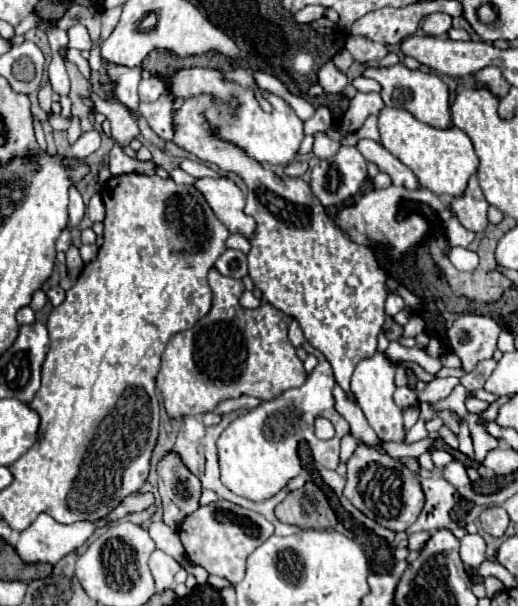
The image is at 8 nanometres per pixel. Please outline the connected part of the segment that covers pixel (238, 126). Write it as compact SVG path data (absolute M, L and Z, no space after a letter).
M179 68L173 70L169 76L169 88L173 94L173 112L181 102L211 94L213 104L205 110L205 118L213 128L213 134L225 142L233 142L233 146L245 150L249 158L257 162L271 162L271 164L287 164L297 156L297 148L303 140L303 122L295 114L295 110L281 98L267 90L259 90L261 98L271 102L271 112L265 112L255 96L253 88L241 88L235 82L225 80L225 74L217 68Z

